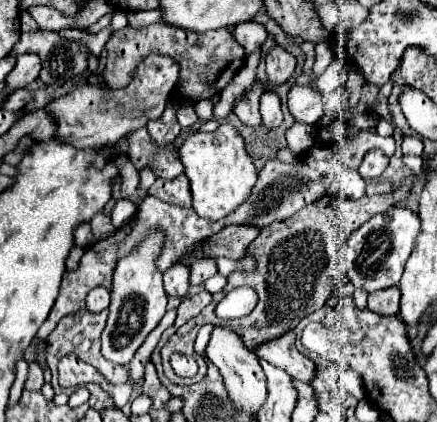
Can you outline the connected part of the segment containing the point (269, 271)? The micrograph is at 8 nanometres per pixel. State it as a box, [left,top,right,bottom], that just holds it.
[162,179,410,383]

